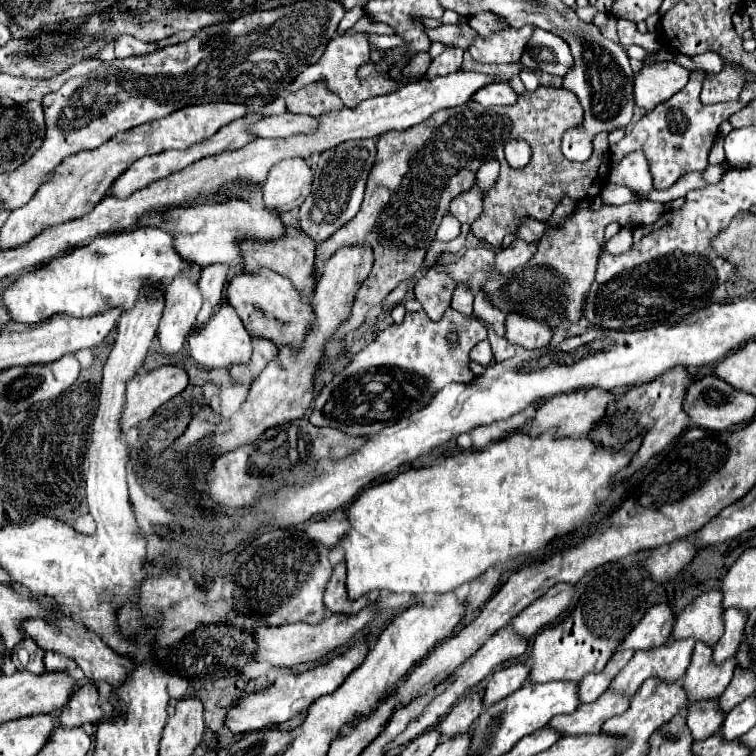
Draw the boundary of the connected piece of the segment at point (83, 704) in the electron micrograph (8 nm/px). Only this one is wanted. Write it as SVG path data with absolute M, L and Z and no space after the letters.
M93 683L81 685L71 693L69 703L65 703L59 719L61 727L79 727L85 723L97 723L101 719L111 719L115 715L109 703L101 703L97 697L97 687Z

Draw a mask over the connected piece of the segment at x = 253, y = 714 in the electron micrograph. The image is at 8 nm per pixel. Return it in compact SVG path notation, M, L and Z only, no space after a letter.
M355 643L351 649L347 649L345 653L333 657L331 661L323 663L323 665L317 665L315 669L309 669L309 671L303 671L299 675L287 675L287 673L281 673L273 685L265 687L265 689L259 689L255 693L249 693L249 695L243 695L239 701L235 701L229 711L227 711L227 717L225 717L225 727L233 733L233 735L243 735L243 733L249 733L249 731L257 731L257 729L263 729L263 727L269 727L269 725L275 725L275 723L285 723L297 715L303 715L309 705L323 697L323 695L329 695L333 693L345 679L347 675L359 667L363 663L363 657L367 653L367 643Z

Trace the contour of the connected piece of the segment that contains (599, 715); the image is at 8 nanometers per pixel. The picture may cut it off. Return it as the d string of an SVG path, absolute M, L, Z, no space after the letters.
M607 689L597 701L579 705L575 713L555 715L555 719L551 719L549 725L565 735L599 733L599 727L603 727L607 719L627 711L627 703L631 703L631 697L615 693L613 689Z

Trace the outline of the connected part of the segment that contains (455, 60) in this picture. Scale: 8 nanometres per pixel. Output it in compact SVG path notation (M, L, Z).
M457 49L443 51L439 57L431 61L431 67L426 72L426 79L455 73L461 67L461 59L463 59L463 51L457 51Z

